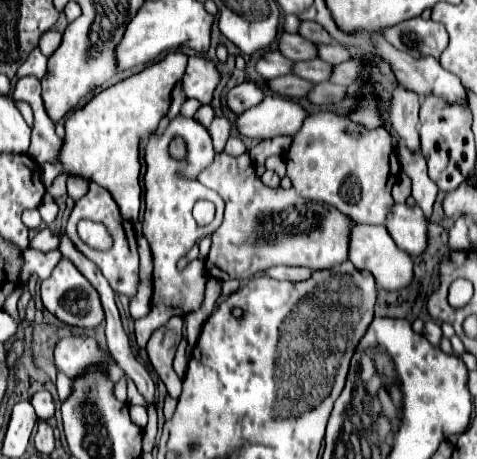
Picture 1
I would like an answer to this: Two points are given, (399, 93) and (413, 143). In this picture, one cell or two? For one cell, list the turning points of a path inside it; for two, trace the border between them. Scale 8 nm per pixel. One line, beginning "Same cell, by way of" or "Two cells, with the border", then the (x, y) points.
Same cell, by way of (403, 131)

